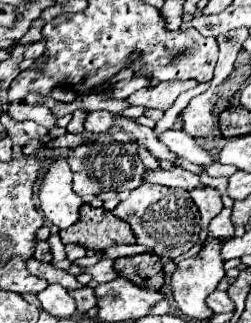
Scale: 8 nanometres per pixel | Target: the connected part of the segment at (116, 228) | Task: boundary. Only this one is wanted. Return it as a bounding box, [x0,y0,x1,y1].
[59,205,135,251]

